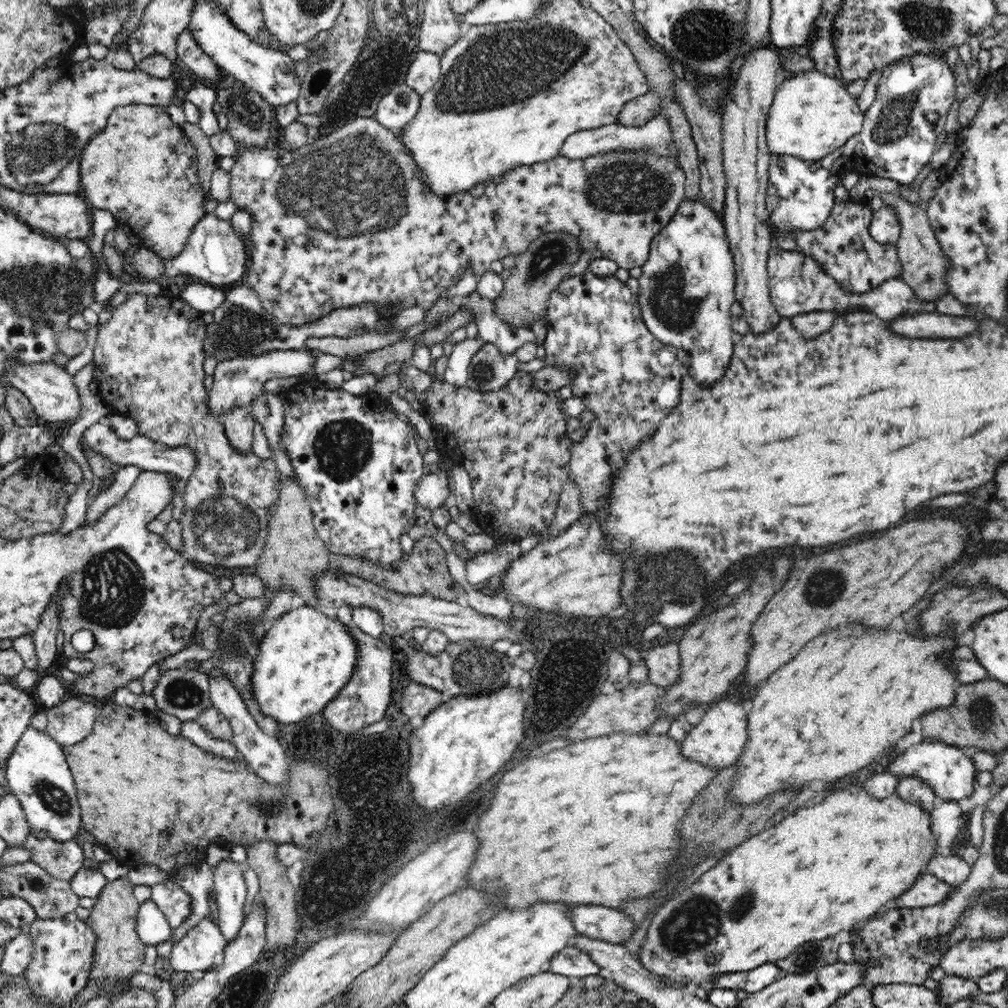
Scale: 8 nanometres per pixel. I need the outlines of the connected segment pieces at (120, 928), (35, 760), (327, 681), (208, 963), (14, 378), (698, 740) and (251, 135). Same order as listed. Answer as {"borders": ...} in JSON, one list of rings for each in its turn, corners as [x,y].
{"borders":[[[[120,877],[111,882],[107,882],[106,886],[103,886],[102,892],[96,896],[96,902],[89,909],[90,916],[84,920],[86,925],[90,927],[92,933],[94,933],[94,954],[92,954],[92,966],[90,966],[90,972],[88,972],[87,985],[89,981],[97,983],[98,986],[98,997],[110,995],[111,1001],[116,1000],[122,996],[122,993],[131,986],[131,978],[134,974],[140,972],[140,966],[144,962],[144,949],[146,944],[142,942],[142,939],[138,936],[136,925],[137,925],[137,912],[139,903],[132,894],[134,884],[128,877]]],[[[28,726],[10,750],[4,771],[10,790],[20,801],[32,830],[46,830],[47,836],[60,842],[72,841],[80,828],[78,793],[63,746],[45,731]]],[[[302,604],[292,608],[275,619],[261,642],[258,656],[254,658],[252,686],[253,693],[264,714],[272,717],[283,727],[300,722],[312,714],[318,714],[342,690],[354,674],[360,649],[354,635],[346,625],[322,613],[320,610]]],[[[204,917],[186,933],[184,938],[175,942],[170,952],[170,962],[180,973],[208,971],[214,966],[214,957],[227,945],[219,926],[209,917]]],[[[22,361],[9,363],[10,366],[4,378],[30,399],[42,423],[67,425],[69,422],[74,424],[80,418],[82,412],[80,393],[74,384],[73,376],[65,368],[54,362],[34,363],[33,365],[26,365]]],[[[723,698],[711,704],[702,720],[680,742],[680,755],[716,772],[734,765],[746,746],[746,712],[747,706],[743,706],[742,700],[738,698]]],[[[228,76],[222,78],[222,82],[217,84],[215,89],[216,101],[222,107],[222,112],[228,117],[229,123],[227,131],[236,141],[238,150],[244,150],[246,146],[266,147],[266,142],[270,138],[270,122],[274,119],[274,108],[261,99],[258,94],[244,83]]]]}

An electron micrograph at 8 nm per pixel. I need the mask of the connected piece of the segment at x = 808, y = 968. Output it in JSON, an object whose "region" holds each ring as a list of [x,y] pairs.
{"region":[[[833,937],[808,941],[794,949],[790,956],[776,963],[788,974],[812,972],[816,968],[838,961],[840,953],[838,946]]]}

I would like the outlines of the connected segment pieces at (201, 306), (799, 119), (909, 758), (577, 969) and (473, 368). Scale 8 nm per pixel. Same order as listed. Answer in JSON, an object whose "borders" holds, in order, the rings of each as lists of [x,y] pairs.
{"borders":[[[[185,283],[180,289],[180,296],[185,302],[202,314],[213,312],[224,302],[225,289],[201,283]]],[[[802,71],[794,76],[787,76],[777,88],[773,104],[769,108],[766,125],[766,138],[773,154],[796,156],[804,160],[820,160],[837,148],[840,148],[862,128],[864,112],[860,111],[859,98],[848,90],[848,83],[843,79],[824,74],[820,71]]],[[[921,741],[921,744],[908,748],[888,764],[886,771],[896,776],[898,781],[904,780],[904,777],[923,780],[936,794],[939,802],[968,798],[973,792],[972,784],[977,772],[966,749],[940,741]]],[[[567,946],[550,958],[550,962],[545,965],[544,971],[567,977],[578,976],[581,979],[598,974],[598,967],[588,957],[588,953],[576,947]]],[[[485,342],[470,360],[466,385],[480,392],[498,390],[514,378],[520,370],[520,363],[514,352],[504,354],[495,344]]]]}

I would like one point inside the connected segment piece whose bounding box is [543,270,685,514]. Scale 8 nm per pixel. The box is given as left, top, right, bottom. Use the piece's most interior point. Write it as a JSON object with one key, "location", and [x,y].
{"location":[631,380]}

